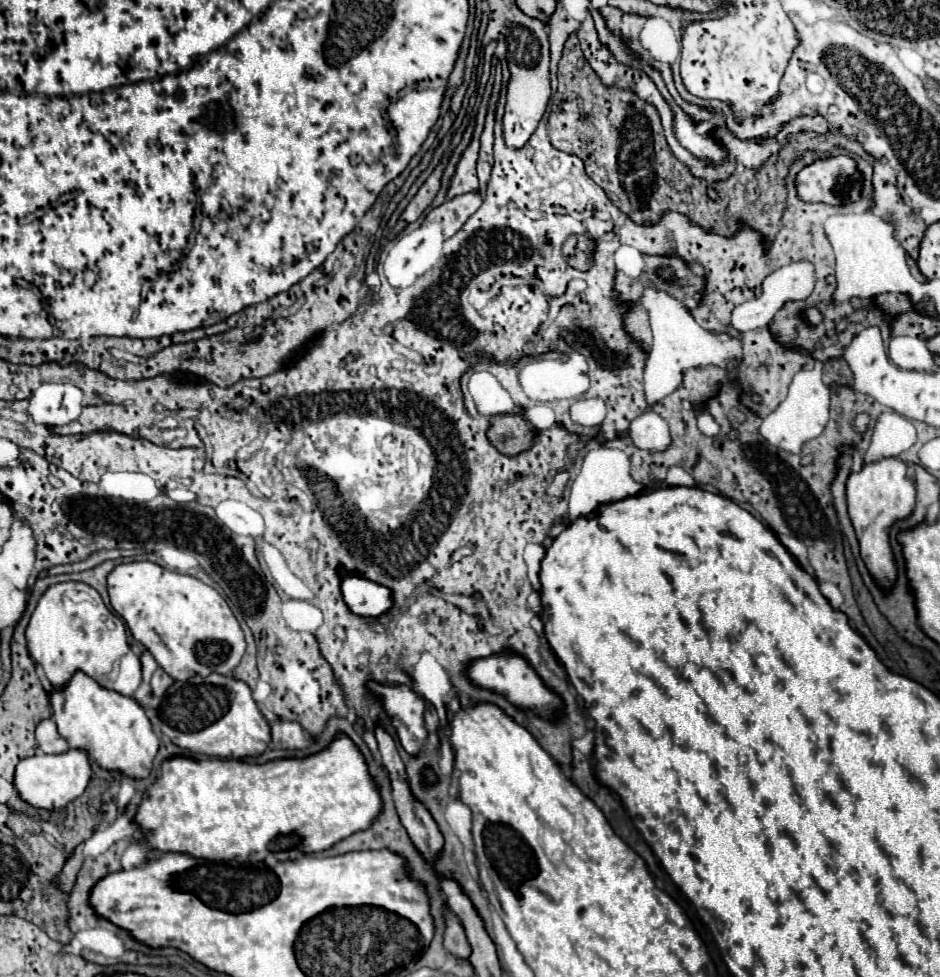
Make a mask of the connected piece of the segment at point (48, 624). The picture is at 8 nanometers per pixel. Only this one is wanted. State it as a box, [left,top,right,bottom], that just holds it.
[25,583,141,697]

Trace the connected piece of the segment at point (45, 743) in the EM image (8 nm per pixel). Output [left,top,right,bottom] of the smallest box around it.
[35,719,69,753]

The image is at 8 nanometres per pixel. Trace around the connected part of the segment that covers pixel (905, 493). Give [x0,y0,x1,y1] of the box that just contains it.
[847,457,915,591]

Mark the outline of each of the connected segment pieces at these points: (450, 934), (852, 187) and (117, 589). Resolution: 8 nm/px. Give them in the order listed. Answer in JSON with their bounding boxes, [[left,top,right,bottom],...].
[[445,915,471,959],[795,155,863,205],[107,561,245,681]]

